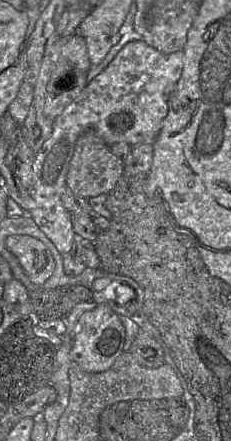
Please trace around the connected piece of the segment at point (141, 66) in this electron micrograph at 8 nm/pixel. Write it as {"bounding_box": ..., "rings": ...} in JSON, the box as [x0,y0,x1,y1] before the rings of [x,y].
{"bounding_box":[26,40,183,254],"rings":[[[143,40],[131,41],[54,120],[50,137],[35,155],[30,191],[34,207],[26,213],[61,254],[68,253],[78,239],[73,230],[72,214],[61,199],[67,187],[66,177],[78,137],[93,129],[109,147],[119,142],[130,146],[153,145],[168,113],[169,95],[176,87],[182,69],[183,51],[164,54]]]}

